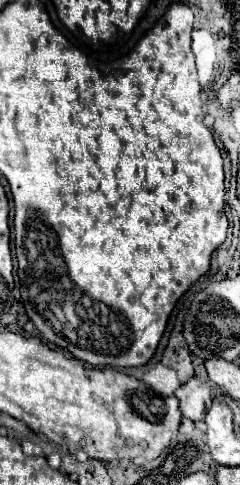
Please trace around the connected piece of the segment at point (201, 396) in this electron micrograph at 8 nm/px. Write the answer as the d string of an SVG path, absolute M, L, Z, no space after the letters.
M198 378L188 380L186 384L182 384L174 396L180 400L180 410L186 418L190 418L192 422L200 422L204 420L206 412L212 406L212 396L210 396L210 384L202 382Z

